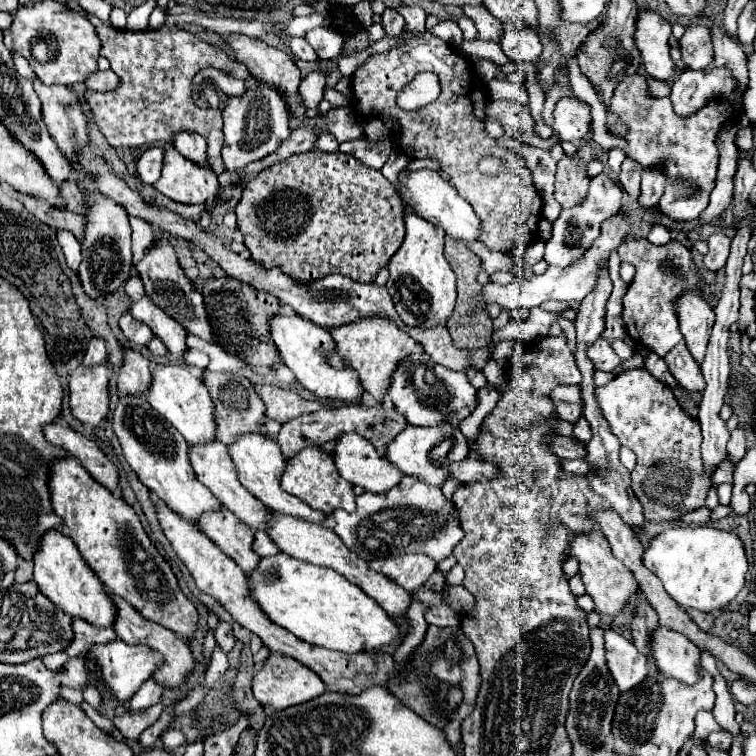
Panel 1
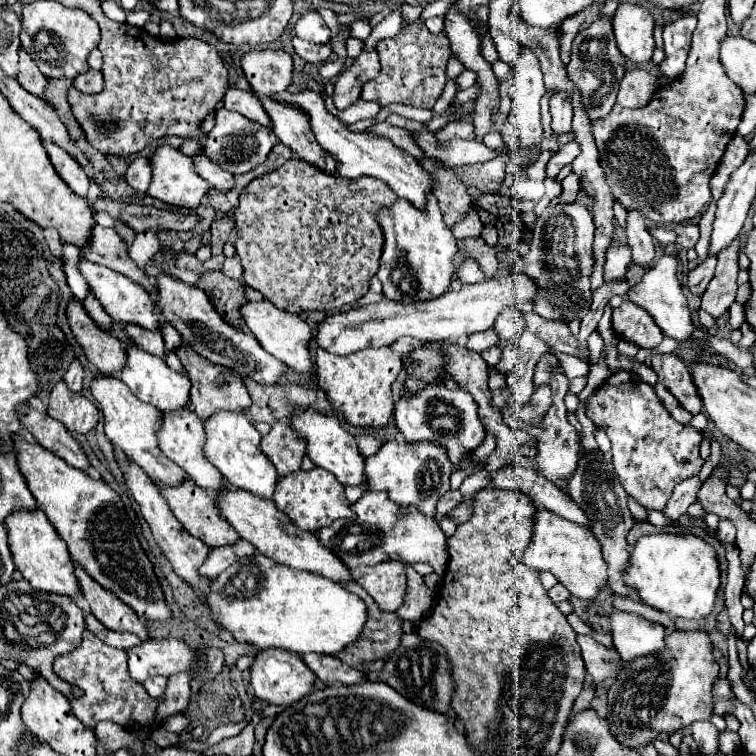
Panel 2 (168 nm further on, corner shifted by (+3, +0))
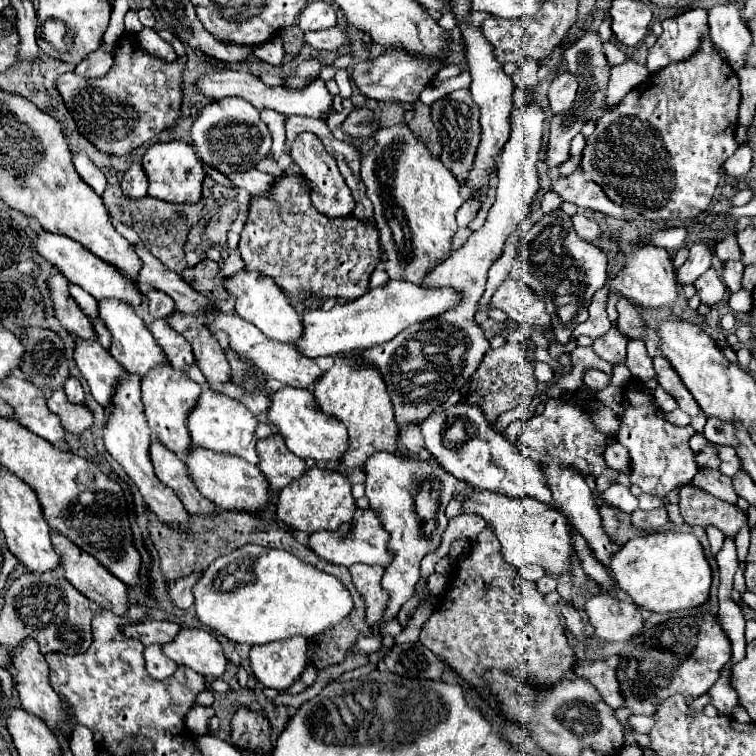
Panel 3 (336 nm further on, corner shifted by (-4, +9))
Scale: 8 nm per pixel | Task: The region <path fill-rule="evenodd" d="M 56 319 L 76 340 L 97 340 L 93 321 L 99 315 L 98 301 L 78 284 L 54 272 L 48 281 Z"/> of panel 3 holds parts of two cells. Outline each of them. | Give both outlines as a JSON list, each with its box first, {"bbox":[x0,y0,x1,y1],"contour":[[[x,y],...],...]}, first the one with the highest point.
[{"bbox":[48,272,97,340],"contour":[[[54,272],[48,286],[55,316],[61,326],[76,340],[97,340],[93,321],[70,294],[69,280],[61,273]]]},{"bbox":[69,283,99,321],"contour":[[[69,283],[69,291],[74,301],[82,308],[82,311],[87,314],[92,321],[95,321],[99,315],[99,300],[95,300],[94,296],[91,296],[84,288],[78,286],[78,284]]]}]

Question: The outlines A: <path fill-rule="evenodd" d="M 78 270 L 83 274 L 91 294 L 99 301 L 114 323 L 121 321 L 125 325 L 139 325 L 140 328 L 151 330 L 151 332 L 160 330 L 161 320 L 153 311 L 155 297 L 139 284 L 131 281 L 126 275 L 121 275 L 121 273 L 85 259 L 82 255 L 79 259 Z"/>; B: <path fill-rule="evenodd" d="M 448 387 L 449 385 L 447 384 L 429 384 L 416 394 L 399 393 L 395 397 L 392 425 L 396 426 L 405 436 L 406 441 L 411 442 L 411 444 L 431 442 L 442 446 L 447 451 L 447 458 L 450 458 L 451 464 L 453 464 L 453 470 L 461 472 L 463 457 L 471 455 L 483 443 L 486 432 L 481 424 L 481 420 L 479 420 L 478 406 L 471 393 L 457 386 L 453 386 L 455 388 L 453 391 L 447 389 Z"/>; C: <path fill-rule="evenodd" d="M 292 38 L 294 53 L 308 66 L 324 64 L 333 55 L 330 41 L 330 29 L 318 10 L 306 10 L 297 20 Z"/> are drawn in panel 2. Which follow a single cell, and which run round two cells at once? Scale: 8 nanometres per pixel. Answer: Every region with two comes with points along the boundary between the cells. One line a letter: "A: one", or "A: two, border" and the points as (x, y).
A: one
B: one
C: two, border (294, 36), (314, 43), (328, 42)

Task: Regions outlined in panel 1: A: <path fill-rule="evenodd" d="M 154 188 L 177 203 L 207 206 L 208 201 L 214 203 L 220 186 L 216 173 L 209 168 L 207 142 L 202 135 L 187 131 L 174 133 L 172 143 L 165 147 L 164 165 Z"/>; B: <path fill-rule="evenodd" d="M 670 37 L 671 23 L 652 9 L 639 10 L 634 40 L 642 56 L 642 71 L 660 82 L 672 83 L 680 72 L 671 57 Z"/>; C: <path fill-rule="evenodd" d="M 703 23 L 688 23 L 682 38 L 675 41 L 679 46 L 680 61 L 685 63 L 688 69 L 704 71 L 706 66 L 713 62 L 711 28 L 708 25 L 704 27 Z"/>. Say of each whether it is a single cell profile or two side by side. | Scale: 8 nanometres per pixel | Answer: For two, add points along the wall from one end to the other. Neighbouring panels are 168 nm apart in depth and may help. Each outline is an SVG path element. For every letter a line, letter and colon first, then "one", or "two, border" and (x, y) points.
A: two, border (170, 144), (195, 163), (208, 167)
B: one
C: one

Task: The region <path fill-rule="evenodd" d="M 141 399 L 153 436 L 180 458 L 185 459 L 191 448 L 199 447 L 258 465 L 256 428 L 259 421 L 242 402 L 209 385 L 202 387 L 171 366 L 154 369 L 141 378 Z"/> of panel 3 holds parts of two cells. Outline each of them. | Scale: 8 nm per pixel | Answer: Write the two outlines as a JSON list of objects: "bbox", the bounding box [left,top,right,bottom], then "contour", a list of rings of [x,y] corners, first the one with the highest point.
[{"bbox":[141,366,202,459],"contour":[[[171,366],[154,369],[141,378],[141,399],[148,427],[161,444],[182,459],[185,459],[193,448],[187,423],[202,391],[202,385],[193,382],[183,371],[175,370]]]},{"bbox":[187,385,260,465],"contour":[[[206,385],[193,413],[189,414],[187,424],[193,447],[207,448],[221,455],[238,456],[246,463],[258,465],[260,458],[256,443],[259,438],[256,436],[256,428],[259,421],[242,402]]]}]

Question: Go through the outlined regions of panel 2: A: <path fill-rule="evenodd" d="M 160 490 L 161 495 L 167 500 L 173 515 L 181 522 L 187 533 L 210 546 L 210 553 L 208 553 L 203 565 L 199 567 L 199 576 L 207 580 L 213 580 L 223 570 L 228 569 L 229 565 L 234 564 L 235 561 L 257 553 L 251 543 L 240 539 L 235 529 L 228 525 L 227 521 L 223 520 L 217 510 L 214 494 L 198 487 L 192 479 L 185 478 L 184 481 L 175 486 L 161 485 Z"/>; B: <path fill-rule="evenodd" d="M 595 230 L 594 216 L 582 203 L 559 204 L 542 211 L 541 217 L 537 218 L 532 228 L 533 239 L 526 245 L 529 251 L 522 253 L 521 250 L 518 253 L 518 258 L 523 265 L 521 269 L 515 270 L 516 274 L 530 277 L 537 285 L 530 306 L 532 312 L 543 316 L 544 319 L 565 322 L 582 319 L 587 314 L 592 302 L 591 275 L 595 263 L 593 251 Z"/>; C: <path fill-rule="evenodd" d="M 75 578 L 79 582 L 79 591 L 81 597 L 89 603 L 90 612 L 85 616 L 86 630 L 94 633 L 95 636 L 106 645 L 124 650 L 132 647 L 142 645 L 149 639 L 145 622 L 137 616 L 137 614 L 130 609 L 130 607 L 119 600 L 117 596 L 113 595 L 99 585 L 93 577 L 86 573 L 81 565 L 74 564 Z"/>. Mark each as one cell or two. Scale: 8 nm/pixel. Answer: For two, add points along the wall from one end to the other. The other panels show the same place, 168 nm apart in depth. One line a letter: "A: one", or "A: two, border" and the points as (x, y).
A: two, border (240, 540), (225, 544), (210, 548)
B: one
C: two, border (91, 613), (111, 630), (130, 632), (144, 641)

